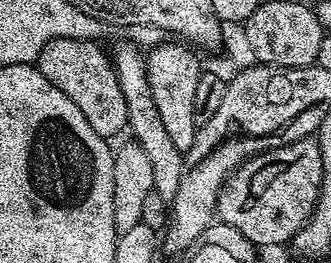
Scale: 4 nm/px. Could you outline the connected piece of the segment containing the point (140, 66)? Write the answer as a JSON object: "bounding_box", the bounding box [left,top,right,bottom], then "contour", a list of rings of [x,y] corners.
{"bounding_box":[110,44,184,200],"contour":[[[123,44],[115,51],[111,51],[110,57],[116,66],[118,84],[122,84],[122,96],[126,96],[126,112],[128,113],[128,130],[137,143],[144,147],[150,158],[153,168],[153,191],[158,197],[165,200],[175,200],[178,196],[178,184],[182,184],[182,172],[184,171],[184,154],[174,148],[170,136],[162,124],[162,115],[159,114],[154,104],[154,92],[150,90],[148,79],[148,63],[145,51],[136,44]]]}

